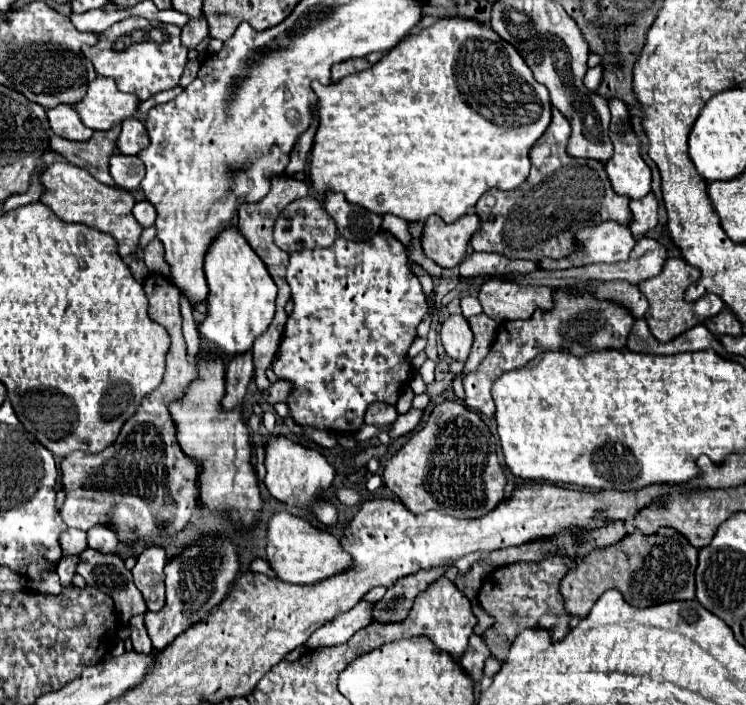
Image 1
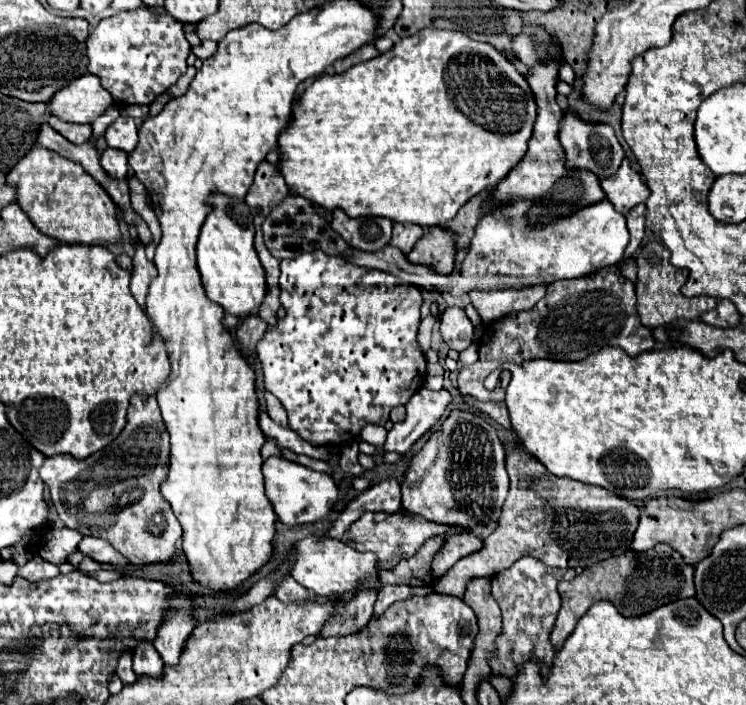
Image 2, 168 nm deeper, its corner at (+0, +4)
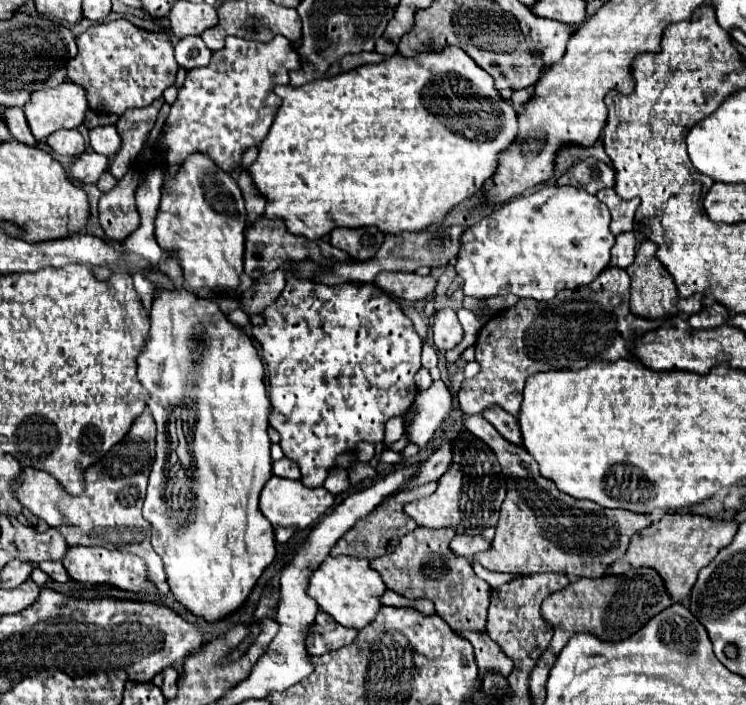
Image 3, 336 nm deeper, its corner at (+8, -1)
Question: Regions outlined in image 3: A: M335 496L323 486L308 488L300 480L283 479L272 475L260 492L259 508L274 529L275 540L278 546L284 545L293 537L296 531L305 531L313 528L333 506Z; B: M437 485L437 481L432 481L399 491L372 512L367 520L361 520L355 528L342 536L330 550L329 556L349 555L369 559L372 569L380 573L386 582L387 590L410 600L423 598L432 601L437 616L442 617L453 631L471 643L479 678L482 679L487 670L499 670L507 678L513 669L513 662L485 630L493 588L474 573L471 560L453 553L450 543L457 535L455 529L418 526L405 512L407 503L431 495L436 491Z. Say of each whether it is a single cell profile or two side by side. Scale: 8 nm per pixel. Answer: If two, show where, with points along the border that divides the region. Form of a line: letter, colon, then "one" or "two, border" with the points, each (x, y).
A: one
B: two, border (418, 527), (403, 536), (390, 552), (375, 556), (370, 560)

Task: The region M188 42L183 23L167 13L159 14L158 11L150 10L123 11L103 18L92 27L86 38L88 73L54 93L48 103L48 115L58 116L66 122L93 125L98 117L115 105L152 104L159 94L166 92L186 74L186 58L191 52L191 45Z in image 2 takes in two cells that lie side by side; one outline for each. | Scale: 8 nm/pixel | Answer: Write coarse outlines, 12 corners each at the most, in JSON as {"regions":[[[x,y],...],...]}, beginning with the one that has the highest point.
{"regions":[[[100,20],[88,73],[117,106],[150,105],[186,74],[183,23]],[[86,73],[48,103],[48,115],[91,124],[116,105]]]}

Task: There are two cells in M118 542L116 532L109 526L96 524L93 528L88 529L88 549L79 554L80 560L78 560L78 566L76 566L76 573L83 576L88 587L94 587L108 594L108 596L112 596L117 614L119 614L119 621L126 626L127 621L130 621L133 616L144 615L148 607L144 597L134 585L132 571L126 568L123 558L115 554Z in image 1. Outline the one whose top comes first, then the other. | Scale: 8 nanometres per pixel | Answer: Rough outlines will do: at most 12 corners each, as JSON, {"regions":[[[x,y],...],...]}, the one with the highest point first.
{"regions":[[[104,524],[87,530],[87,546],[116,553],[116,532]],[[88,548],[76,573],[112,596],[126,626],[148,607],[132,571],[115,553]]]}

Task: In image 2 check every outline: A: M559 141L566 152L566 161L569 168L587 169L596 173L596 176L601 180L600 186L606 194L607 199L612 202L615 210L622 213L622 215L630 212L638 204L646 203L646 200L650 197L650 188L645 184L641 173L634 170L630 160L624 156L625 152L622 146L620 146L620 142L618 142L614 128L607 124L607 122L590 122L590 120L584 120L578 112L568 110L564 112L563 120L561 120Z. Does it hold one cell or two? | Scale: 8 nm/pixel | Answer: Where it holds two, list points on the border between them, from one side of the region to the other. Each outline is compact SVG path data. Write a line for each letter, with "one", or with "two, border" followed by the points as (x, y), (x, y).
A: two, border (624, 156), (615, 171), (601, 180)

